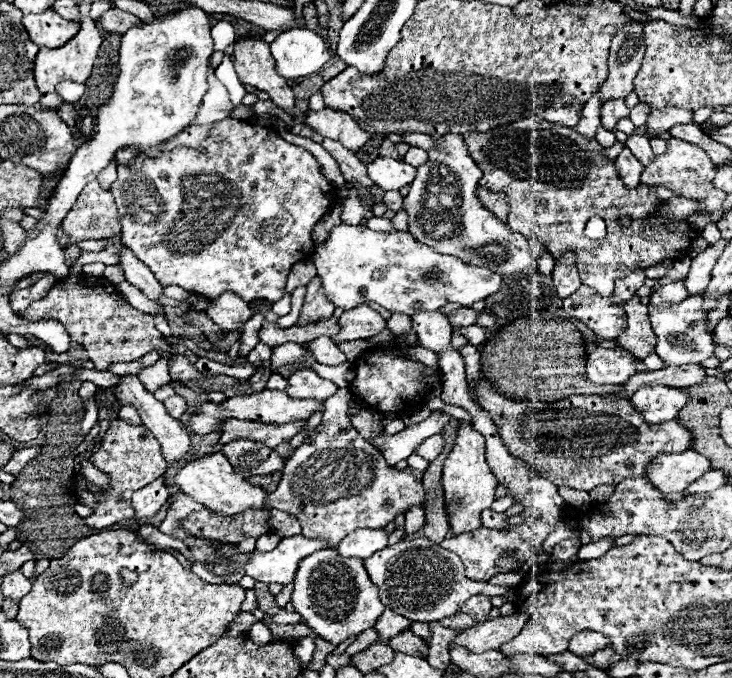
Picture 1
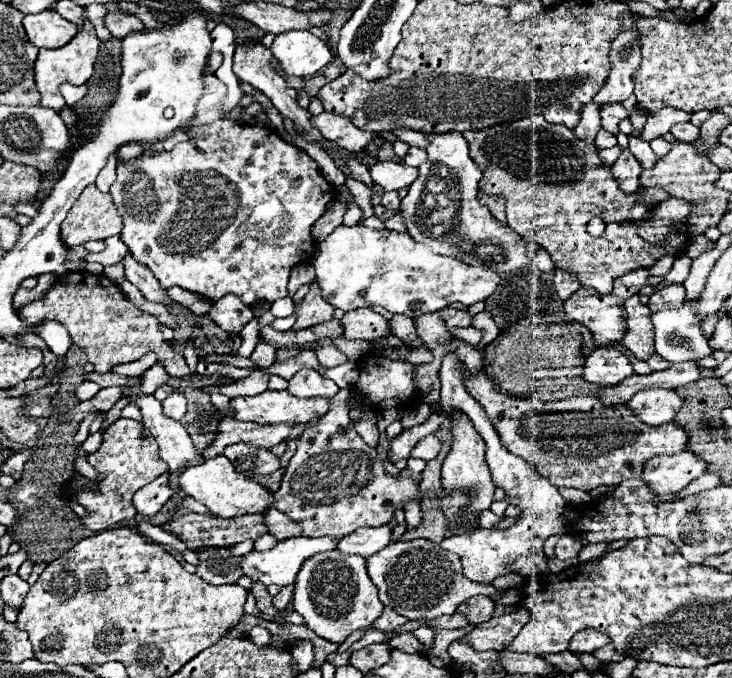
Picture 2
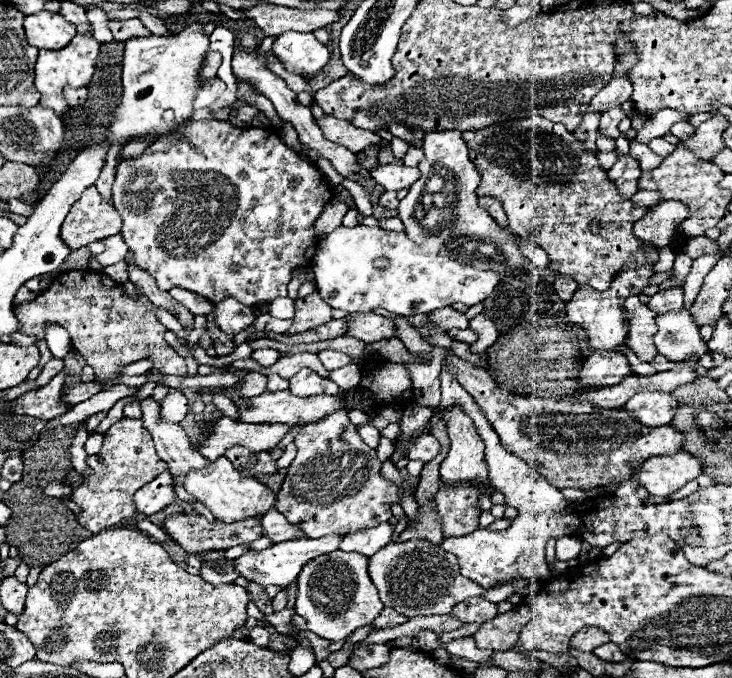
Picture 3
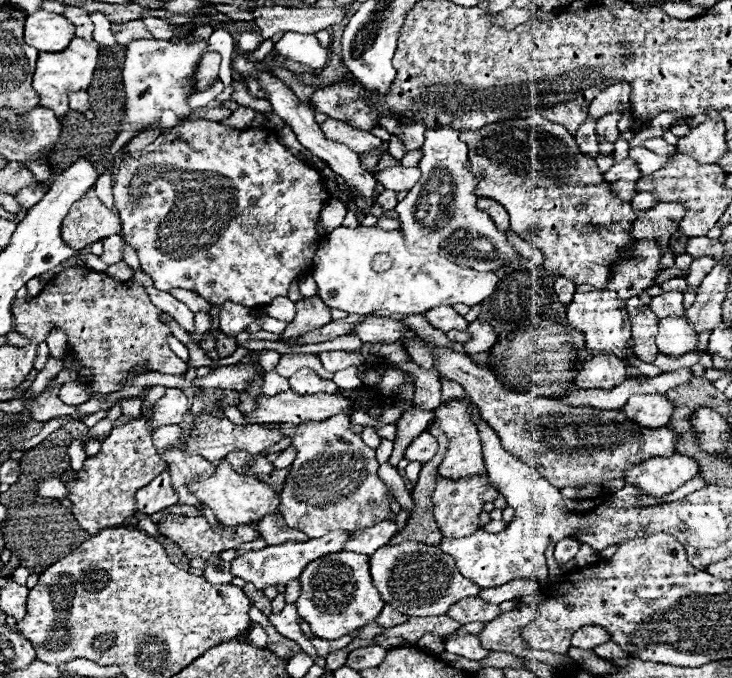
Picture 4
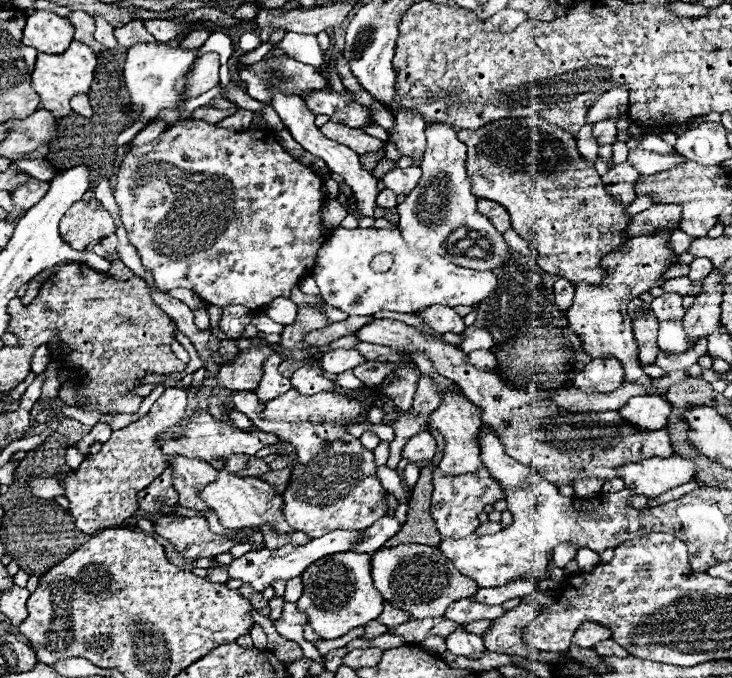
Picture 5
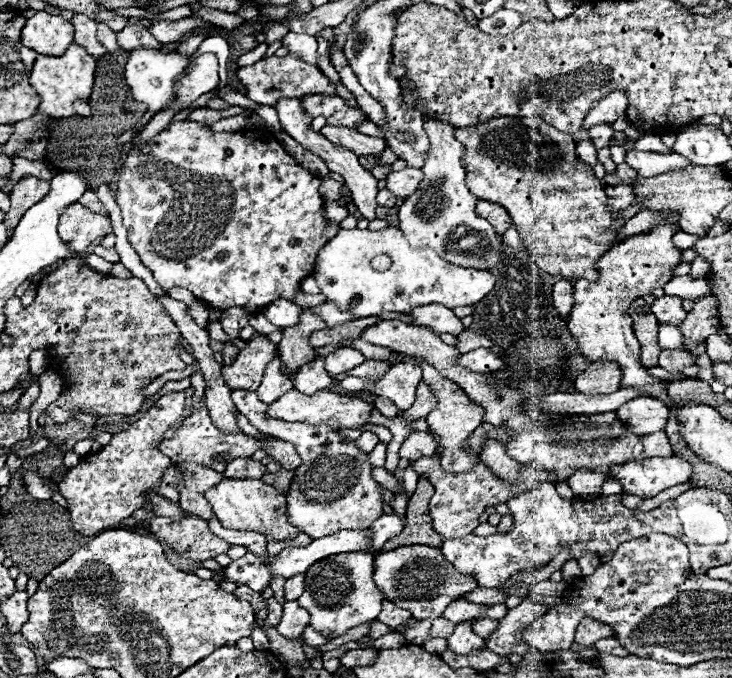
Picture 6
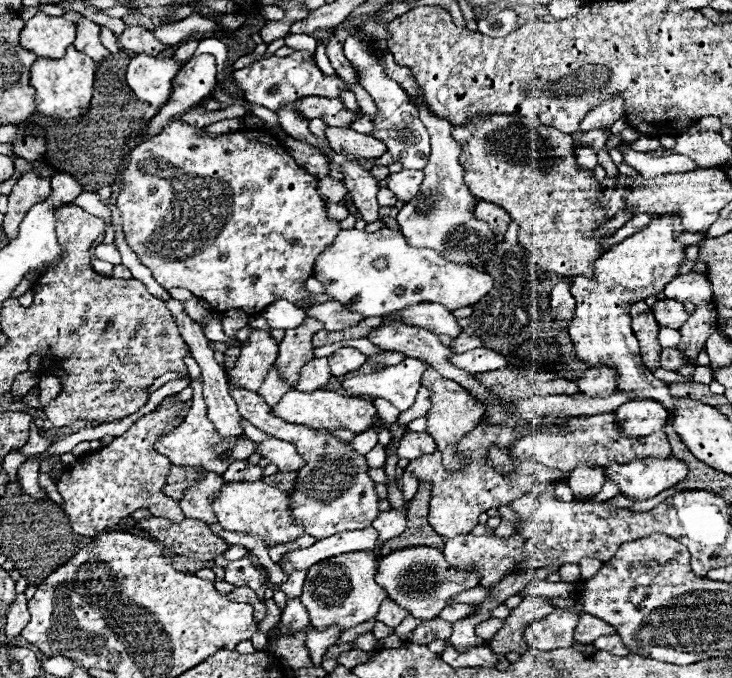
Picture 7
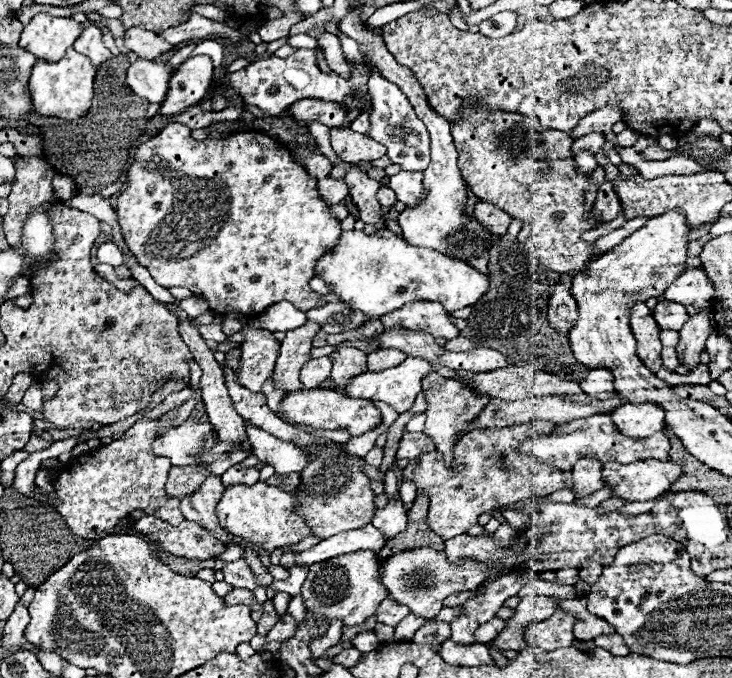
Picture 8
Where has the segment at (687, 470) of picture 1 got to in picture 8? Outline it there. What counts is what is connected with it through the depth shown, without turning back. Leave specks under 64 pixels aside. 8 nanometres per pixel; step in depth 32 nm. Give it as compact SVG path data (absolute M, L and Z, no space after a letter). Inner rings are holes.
M638 460L632 464L610 462L602 466L602 482L614 488L614 498L628 502L654 500L678 478L682 468L670 460Z

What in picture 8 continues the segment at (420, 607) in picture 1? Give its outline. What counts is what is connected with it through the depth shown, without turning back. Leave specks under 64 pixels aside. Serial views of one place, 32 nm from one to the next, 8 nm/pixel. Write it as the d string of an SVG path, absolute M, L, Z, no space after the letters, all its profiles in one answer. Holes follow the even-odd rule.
M416 548L416 550L402 552L388 558L382 564L380 582L386 586L390 596L398 600L400 604L408 606L412 614L422 618L434 618L442 610L442 602L448 594L478 588L478 584L486 580L486 576L505 575L510 572L508 569L502 570L498 563L485 564L474 560L464 560L462 564L450 564L444 552L436 552L430 548Z

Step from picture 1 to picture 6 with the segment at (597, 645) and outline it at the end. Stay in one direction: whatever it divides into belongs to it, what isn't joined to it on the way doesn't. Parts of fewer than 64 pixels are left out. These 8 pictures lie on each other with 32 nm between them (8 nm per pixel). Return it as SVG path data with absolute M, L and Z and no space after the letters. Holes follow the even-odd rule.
M586 616L586 618L580 620L580 624L576 628L574 642L576 644L582 644L582 646L592 646L596 640L606 638L606 636L612 636L612 634L614 634L614 630L608 624L602 624L600 620L590 620Z

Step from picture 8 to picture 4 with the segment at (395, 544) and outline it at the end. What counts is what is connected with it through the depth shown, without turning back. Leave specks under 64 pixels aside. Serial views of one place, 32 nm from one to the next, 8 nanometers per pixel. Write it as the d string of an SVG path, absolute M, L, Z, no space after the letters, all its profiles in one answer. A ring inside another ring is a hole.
M438 432L434 436L438 440L438 452L436 456L426 462L422 466L420 478L416 482L416 486L412 488L412 500L414 500L414 510L408 514L408 522L406 526L390 540L390 544L402 544L402 542L426 542L432 546L438 546L442 540L442 534L436 526L436 520L432 516L432 492L434 492L434 480L436 480L436 470L438 464L442 462L446 448L448 448L448 440L442 432Z

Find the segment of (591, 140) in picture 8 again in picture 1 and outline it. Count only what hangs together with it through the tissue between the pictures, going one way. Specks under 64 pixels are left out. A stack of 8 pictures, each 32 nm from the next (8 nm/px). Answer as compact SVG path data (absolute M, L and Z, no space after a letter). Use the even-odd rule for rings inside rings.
M608 100L602 104L602 126L610 132L616 132L618 120L626 118L630 114L630 108L626 108L624 100Z

